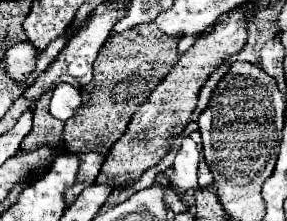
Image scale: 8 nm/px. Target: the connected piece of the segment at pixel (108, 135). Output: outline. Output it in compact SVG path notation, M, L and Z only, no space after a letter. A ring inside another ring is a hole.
M155 23L135 25L127 31L111 35L93 63L91 83L79 89L83 97L81 109L65 121L65 149L75 153L93 151L107 155L109 147L125 133L137 107L149 97L161 79L169 75L177 59L177 39L165 37Z

